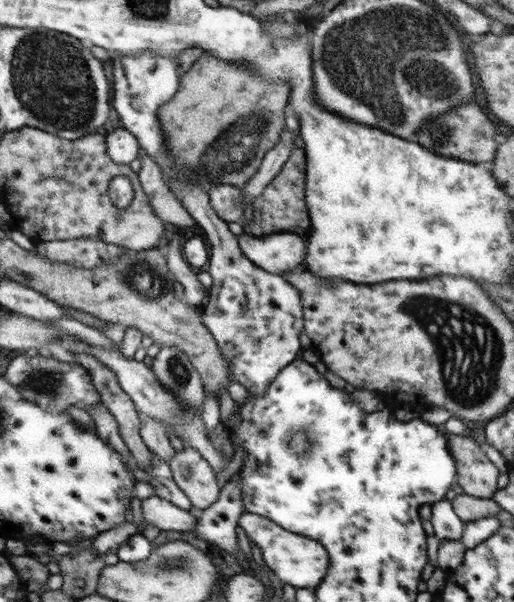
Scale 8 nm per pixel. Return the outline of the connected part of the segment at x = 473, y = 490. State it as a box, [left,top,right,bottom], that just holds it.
[447,432,498,499]

